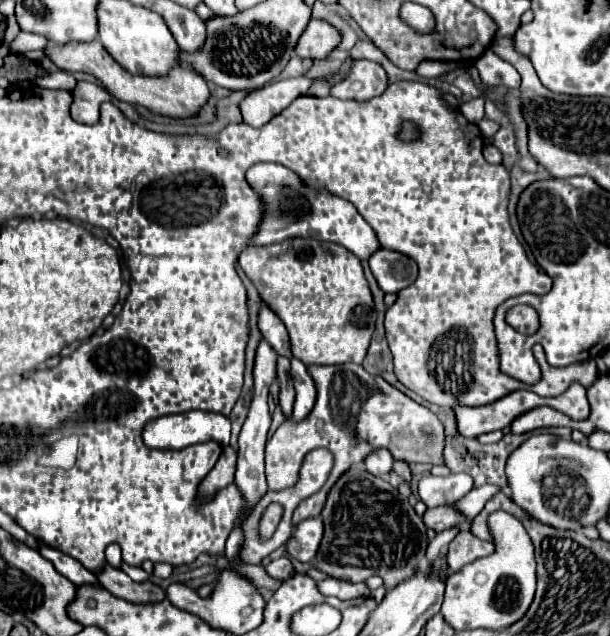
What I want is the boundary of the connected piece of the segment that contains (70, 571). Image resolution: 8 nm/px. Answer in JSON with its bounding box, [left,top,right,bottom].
[37,540,97,586]

